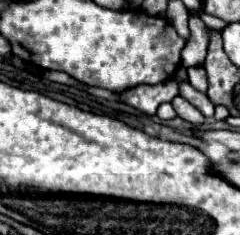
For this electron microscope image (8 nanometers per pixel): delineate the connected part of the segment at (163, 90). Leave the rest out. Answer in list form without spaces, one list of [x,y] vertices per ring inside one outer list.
[[[168,79],[158,85],[140,85],[136,89],[128,89],[118,95],[124,99],[124,103],[132,105],[134,109],[148,113],[148,115],[156,115],[156,109],[162,103],[166,103],[166,101],[170,103],[176,95],[180,95],[180,89],[174,79]]]

